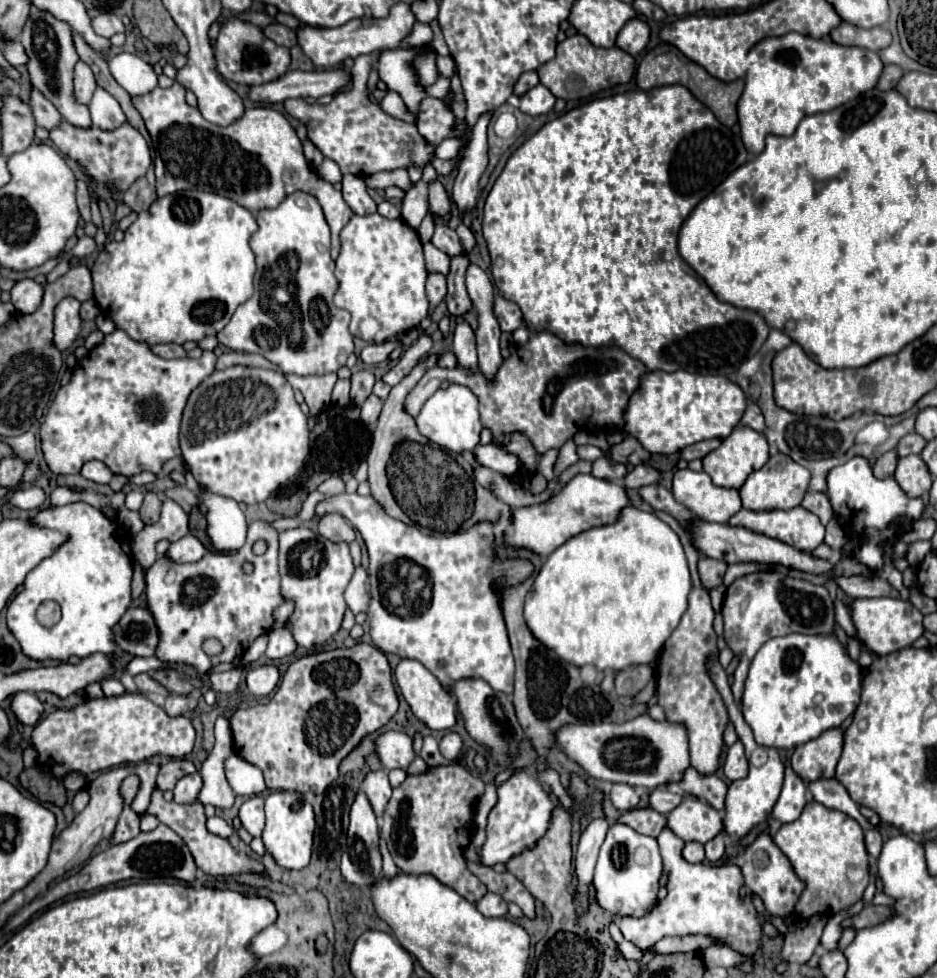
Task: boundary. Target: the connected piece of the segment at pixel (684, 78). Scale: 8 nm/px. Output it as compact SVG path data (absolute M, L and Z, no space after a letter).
M658 44L652 52L648 52L640 66L638 66L638 74L636 74L636 82L638 88L642 90L652 90L656 86L666 86L666 84L684 84L702 104L706 104L708 108L712 108L712 112L716 114L716 118L724 124L724 126L734 126L738 120L736 114L736 104L740 100L740 92L744 90L744 80L734 80L734 82L722 82L714 76L710 76L702 66L698 66L696 62L688 60L676 46L672 44Z

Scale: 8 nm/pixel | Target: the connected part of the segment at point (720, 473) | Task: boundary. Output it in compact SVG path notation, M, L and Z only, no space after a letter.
M736 426L732 430L732 434L728 438L724 438L724 444L720 444L720 448L712 450L702 462L704 462L704 472L712 478L712 482L716 486L738 490L754 470L760 470L768 462L766 436L748 426Z

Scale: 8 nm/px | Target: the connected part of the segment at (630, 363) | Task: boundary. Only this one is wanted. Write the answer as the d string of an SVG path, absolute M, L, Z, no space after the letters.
M540 330L540 332L532 332L530 340L522 346L518 346L516 350L510 352L508 358L504 358L504 362L500 364L496 376L492 380L488 380L480 368L470 370L470 368L430 368L422 380L414 386L414 390L408 394L406 398L406 410L416 416L420 412L420 408L424 406L424 402L440 388L442 382L450 382L450 384L462 384L468 386L480 400L480 418L482 418L482 426L488 428L492 432L492 442L496 446L508 444L510 442L510 434L520 432L524 434L532 448L544 456L548 450L552 448L562 448L566 440L574 438L576 432L624 432L624 414L628 410L628 402L632 398L632 394L640 388L640 378L648 374L648 368L628 356L620 346L582 346L582 344L568 344L562 338L558 338L556 334L548 332L548 330Z

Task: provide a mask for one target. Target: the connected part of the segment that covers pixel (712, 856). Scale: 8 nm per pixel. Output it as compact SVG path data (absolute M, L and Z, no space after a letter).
M720 834L720 836L712 838L704 848L706 848L706 858L710 862L718 862L724 856L724 836Z

